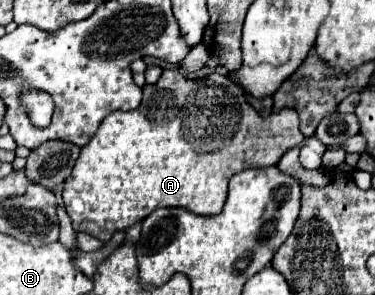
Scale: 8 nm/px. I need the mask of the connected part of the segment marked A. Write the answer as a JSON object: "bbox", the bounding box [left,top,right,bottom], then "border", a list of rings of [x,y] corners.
{"bbox":[63,71,303,241],"border":[[[165,71],[159,81],[155,85],[145,85],[143,87],[143,101],[137,109],[133,111],[115,111],[115,113],[109,113],[103,123],[99,125],[97,133],[91,137],[91,141],[81,147],[81,155],[71,171],[71,175],[65,179],[65,189],[63,189],[63,203],[65,203],[65,209],[71,217],[71,223],[73,223],[73,229],[75,231],[85,231],[93,237],[97,237],[99,241],[109,241],[111,235],[115,231],[123,231],[127,227],[131,227],[133,223],[145,219],[147,215],[151,215],[155,209],[159,207],[183,207],[183,209],[189,209],[193,213],[199,213],[199,215],[215,215],[223,209],[223,203],[227,199],[227,181],[247,169],[247,167],[269,167],[269,165],[277,165],[277,161],[283,157],[285,151],[293,149],[295,145],[299,145],[303,141],[303,133],[299,131],[299,115],[295,113],[295,109],[281,109],[269,117],[261,117],[245,99],[241,87],[237,83],[233,83],[227,75],[219,75],[219,73],[209,73],[207,77],[203,79],[187,79],[183,73],[179,71]]]}

